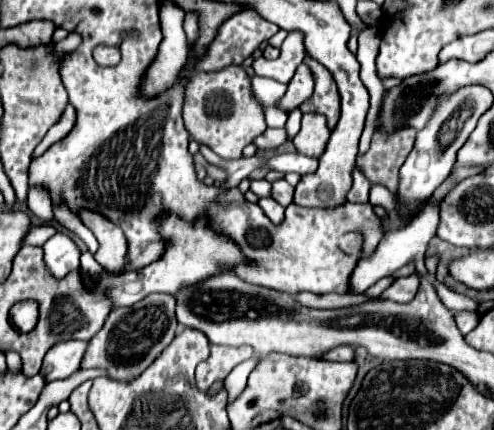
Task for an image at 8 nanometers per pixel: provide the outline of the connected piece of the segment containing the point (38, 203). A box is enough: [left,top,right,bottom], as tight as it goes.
[27,187,53,223]

